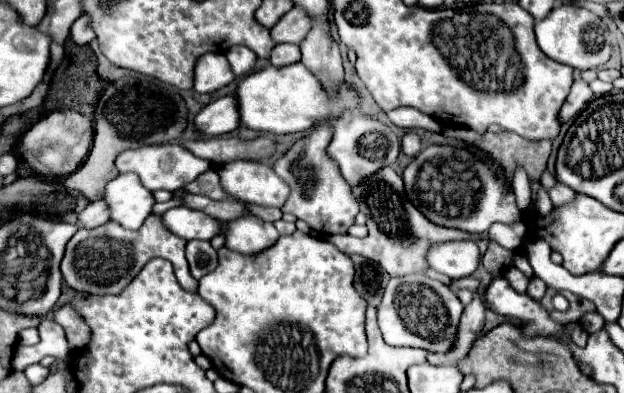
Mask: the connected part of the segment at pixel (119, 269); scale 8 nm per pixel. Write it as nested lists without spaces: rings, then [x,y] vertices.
[[[150,214],[140,230],[132,232],[116,222],[106,222],[94,230],[78,230],[66,246],[66,254],[62,260],[62,276],[66,284],[84,294],[118,294],[122,288],[140,272],[140,268],[160,256],[172,262],[176,278],[184,290],[194,292],[198,282],[188,272],[188,262],[184,256],[186,240],[168,232],[160,220],[160,216]]]

